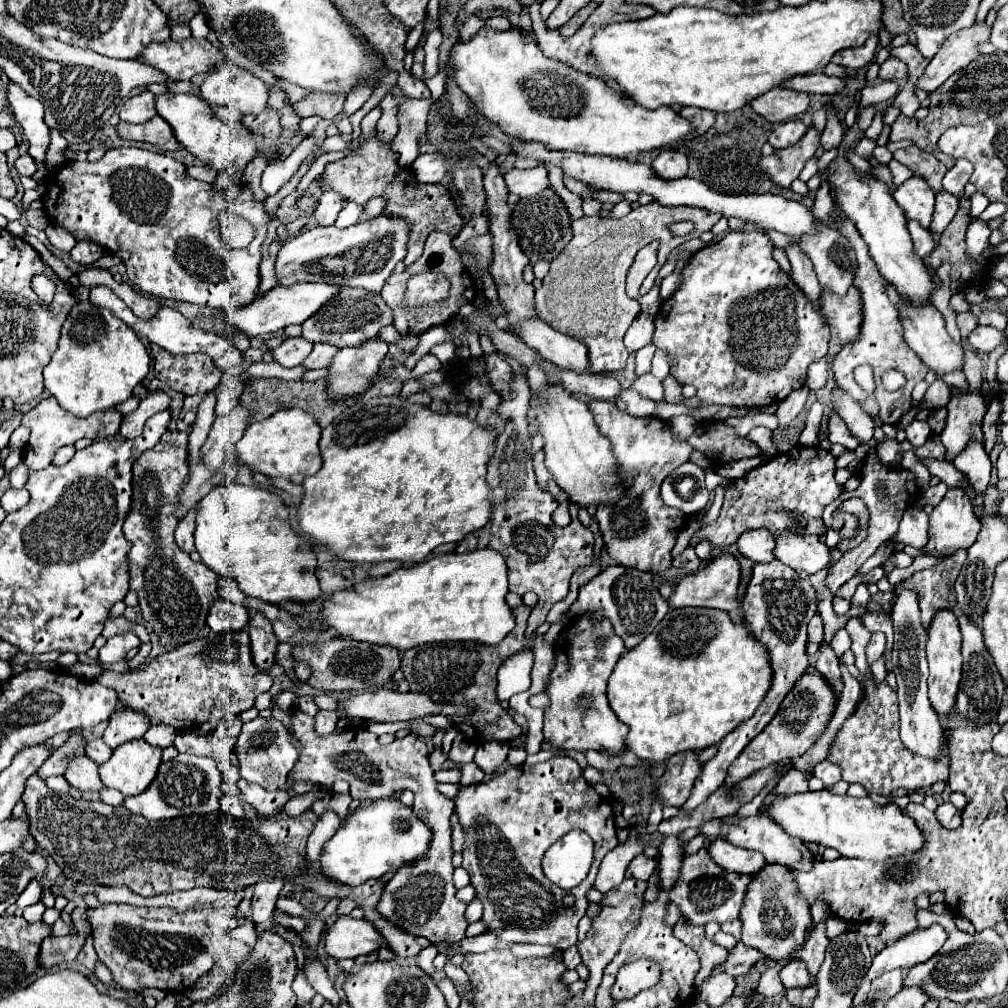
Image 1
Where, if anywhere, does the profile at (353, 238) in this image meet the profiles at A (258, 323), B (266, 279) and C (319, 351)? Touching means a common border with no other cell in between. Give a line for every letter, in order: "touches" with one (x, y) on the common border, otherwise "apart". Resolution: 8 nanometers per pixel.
A: touches (311, 281)
B: touches (275, 271)
C: apart

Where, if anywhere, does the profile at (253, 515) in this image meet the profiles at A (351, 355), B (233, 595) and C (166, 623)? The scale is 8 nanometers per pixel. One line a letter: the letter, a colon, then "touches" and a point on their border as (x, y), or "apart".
A: apart
B: touches (241, 591)
C: touches (210, 568)

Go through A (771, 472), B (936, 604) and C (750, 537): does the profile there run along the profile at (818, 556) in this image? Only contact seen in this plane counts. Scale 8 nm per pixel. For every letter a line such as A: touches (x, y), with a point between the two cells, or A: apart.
A: touches (798, 532)
B: apart
C: touches (773, 548)

